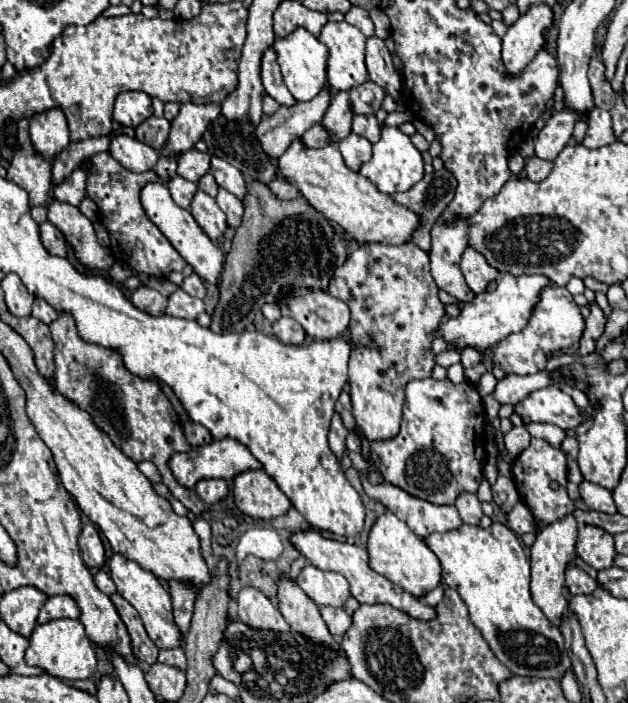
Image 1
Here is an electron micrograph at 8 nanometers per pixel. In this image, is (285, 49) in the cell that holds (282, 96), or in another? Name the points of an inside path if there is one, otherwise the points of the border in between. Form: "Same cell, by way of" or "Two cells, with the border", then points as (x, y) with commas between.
Two cells, with the border (272, 46), (273, 50), (276, 50), (276, 61), (280, 66), (282, 79), (288, 91), (297, 102)

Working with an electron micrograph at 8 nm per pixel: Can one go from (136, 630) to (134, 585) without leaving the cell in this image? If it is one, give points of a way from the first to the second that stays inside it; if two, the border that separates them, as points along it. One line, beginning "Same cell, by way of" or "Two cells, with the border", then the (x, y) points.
Two cells, with the border (117, 592), (136, 609), (150, 639), (159, 649)

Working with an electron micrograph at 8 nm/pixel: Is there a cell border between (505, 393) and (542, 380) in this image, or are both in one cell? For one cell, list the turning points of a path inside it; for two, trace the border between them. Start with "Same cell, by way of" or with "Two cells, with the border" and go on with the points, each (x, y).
Same cell, by way of (523, 384)

